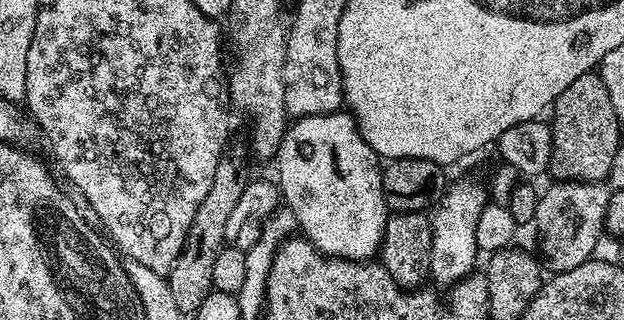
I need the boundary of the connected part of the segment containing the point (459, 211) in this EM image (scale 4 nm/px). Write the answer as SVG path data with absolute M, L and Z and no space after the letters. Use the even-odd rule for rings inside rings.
M458 180L449 185L432 212L432 266L433 283L453 286L475 271L474 263L480 257L477 244L477 223L488 203L485 187L474 180Z

